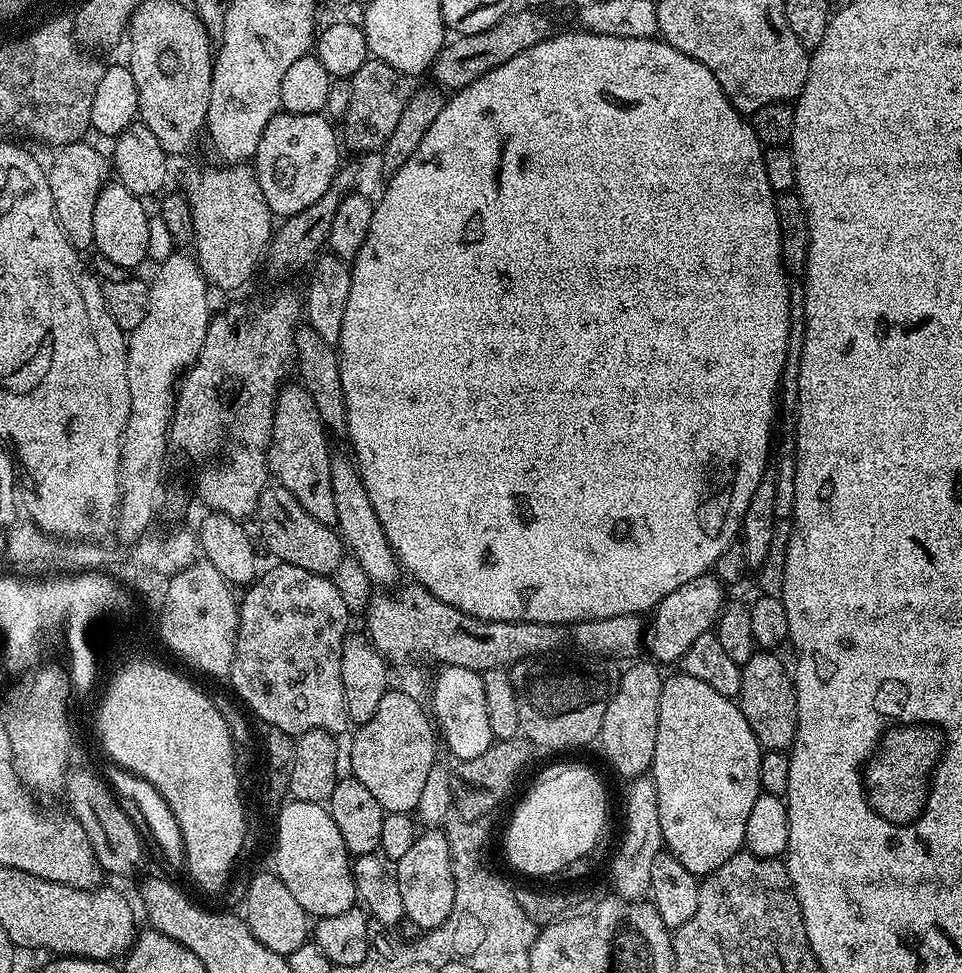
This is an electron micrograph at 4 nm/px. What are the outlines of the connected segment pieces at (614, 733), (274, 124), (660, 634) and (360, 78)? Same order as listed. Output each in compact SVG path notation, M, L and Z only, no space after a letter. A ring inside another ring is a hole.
M632 662L627 665L628 668L623 673L622 671L619 673L617 682L616 682L616 690L612 693L612 697L610 698L610 702L606 706L606 718L602 718L602 730L600 731L598 737L598 744L601 744L604 747L604 756L606 759L612 763L612 768L617 772L620 776L626 776L625 778L633 778L638 776L643 776L645 773L649 771L652 767L652 759L654 758L654 742L658 738L658 710L660 709L660 695L662 694L662 686L664 685L664 680L662 679L662 675L660 676L661 669L657 667L655 663L647 662L648 664L636 664L640 662Z
M281 110L270 118L266 130L262 130L254 171L268 208L277 217L287 218L298 214L298 210L306 210L306 206L314 206L332 185L342 167L342 144L331 123L333 121L324 114L294 114Z
M705 574L694 578L694 582L686 582L686 586L678 586L674 594L666 594L666 598L662 598L662 602L656 605L650 616L652 624L650 620L646 652L653 657L649 657L661 665L675 665L679 662L697 638L702 638L702 634L715 629L716 621L720 618L720 610L726 603L724 591L725 585L717 580L715 575Z
M375 58L368 59L350 79L350 106L346 106L346 114L342 117L343 147L352 152L379 153L390 134L394 134L394 126L398 126L402 110L406 110L414 84L408 81L411 79L405 73L394 70L394 66Z

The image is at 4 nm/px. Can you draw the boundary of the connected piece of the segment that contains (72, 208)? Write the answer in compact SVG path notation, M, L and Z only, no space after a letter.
M88 142L78 144L66 144L63 148L55 153L56 157L52 160L52 165L47 165L48 185L50 194L54 202L54 214L70 242L78 250L91 249L93 247L92 239L94 238L94 202L98 202L98 194L104 188L106 181L110 176L110 164L96 148L91 148Z

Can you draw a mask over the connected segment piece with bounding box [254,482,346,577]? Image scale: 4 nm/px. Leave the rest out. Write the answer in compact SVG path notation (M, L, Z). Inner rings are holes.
M272 482L264 487L254 516L255 519L260 519L260 536L264 539L265 546L277 556L275 558L277 561L302 566L302 570L310 570L319 576L331 577L332 572L339 570L340 563L344 560L344 552L346 556L346 545L339 531L331 524L323 524L315 520L300 505L298 498L294 498L294 494L290 494L290 490L286 490L286 486Z

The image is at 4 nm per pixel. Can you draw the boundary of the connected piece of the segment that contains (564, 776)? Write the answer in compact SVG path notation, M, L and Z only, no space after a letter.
M552 764L540 772L540 777L532 784L532 789L520 800L520 805L512 812L508 833L504 836L504 852L508 860L520 872L528 876L555 877L576 859L589 855L592 847L604 832L608 820L608 792L600 781L600 776L584 764Z

